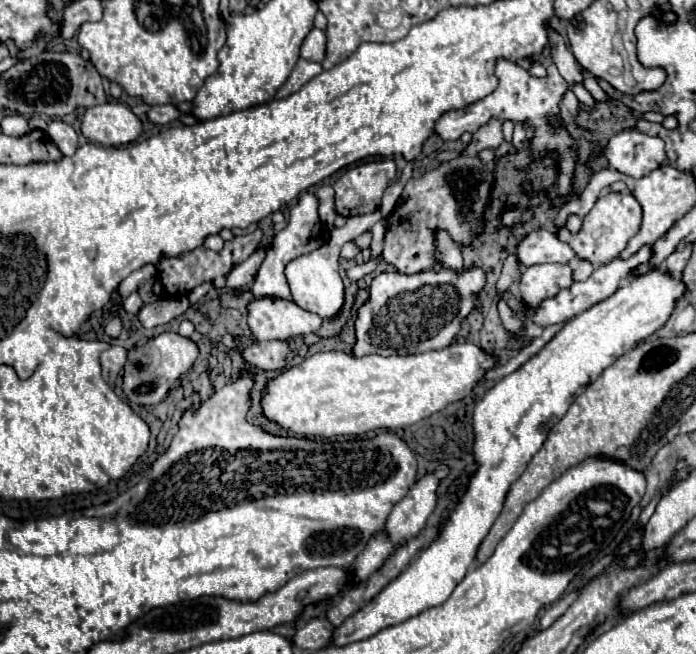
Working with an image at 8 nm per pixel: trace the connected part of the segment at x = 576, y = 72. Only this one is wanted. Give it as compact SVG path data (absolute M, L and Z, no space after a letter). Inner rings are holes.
M547 26L547 36L549 36L549 46L551 46L551 58L553 64L557 66L559 74L571 84L571 82L583 82L581 66L577 64L575 56L571 54L569 46L565 44L563 36L557 34L551 26Z

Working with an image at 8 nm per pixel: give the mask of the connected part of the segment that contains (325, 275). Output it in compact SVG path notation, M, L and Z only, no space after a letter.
M379 210L371 212L371 214L363 214L363 216L353 216L347 218L347 224L343 228L331 228L327 232L327 240L323 246L319 246L315 252L309 252L307 256L299 256L295 260L291 260L291 264L287 264L285 268L285 276L287 276L287 284L293 296L293 302L299 304L301 308L319 314L321 318L331 318L339 312L339 308L343 306L343 280L339 276L339 252L341 246L349 240L355 240L359 234L367 232L373 228L375 222L379 222L383 216Z

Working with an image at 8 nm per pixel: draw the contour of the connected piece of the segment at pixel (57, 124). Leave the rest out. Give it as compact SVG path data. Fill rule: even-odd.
M51 120L47 126L47 134L65 156L71 156L77 150L77 132L67 122Z

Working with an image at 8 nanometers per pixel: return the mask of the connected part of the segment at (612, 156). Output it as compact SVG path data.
M625 130L615 134L607 142L605 158L611 168L631 178L643 178L651 174L667 160L663 140L657 136L647 136L639 130Z

